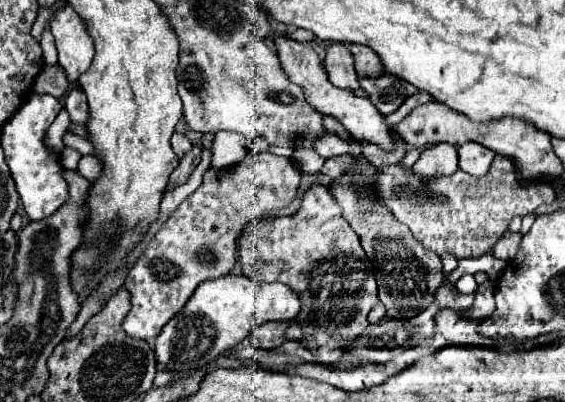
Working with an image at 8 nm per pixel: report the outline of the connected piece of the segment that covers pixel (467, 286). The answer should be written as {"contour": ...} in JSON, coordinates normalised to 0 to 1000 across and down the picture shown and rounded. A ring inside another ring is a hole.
{"contour":[[[819,684],[819,689],[809,699],[805,714],[809,714],[816,729],[841,729],[841,724],[844,724],[844,704],[841,704],[837,684]]]}

